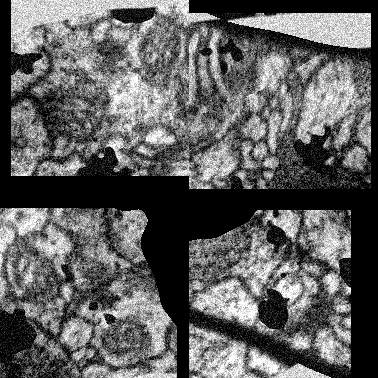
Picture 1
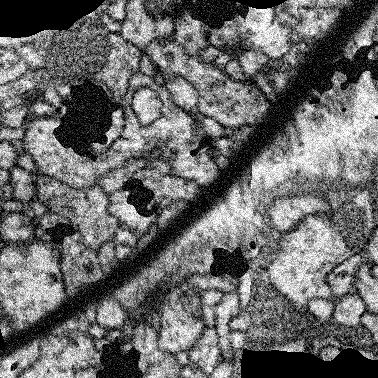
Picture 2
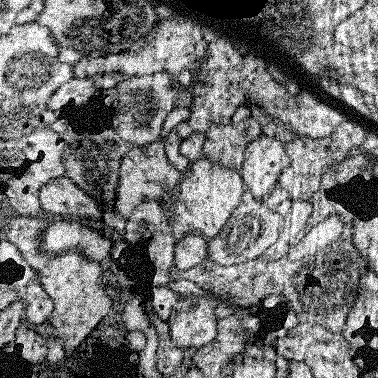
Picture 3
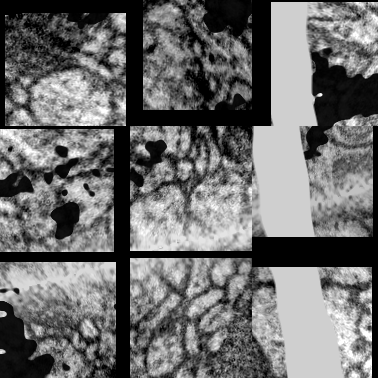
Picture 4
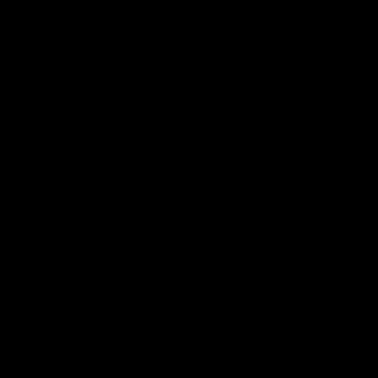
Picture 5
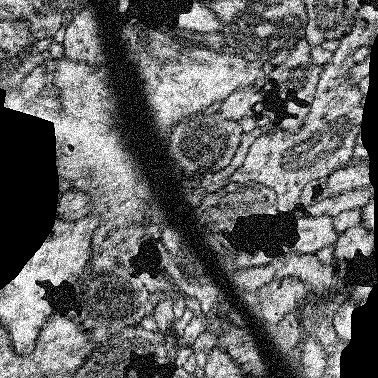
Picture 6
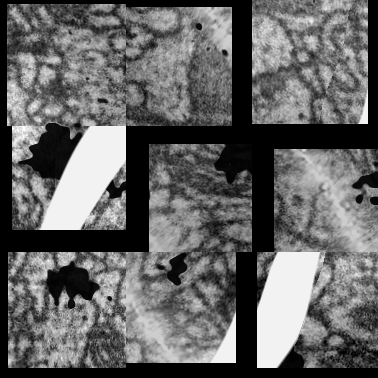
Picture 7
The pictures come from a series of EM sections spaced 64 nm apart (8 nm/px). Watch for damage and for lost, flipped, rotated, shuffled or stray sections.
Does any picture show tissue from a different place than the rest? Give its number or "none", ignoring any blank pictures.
none

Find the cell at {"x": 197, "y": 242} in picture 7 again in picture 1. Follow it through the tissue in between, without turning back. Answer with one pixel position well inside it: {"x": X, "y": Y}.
{"x": 133, "y": 311}

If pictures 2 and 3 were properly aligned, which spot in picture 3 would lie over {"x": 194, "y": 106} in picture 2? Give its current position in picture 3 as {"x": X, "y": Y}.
{"x": 204, "y": 44}

